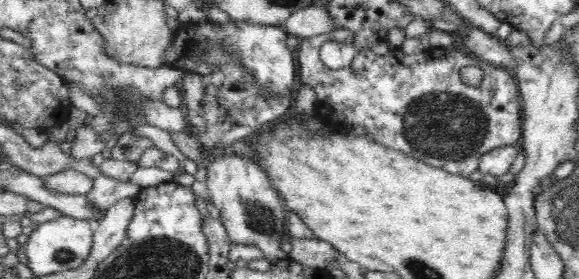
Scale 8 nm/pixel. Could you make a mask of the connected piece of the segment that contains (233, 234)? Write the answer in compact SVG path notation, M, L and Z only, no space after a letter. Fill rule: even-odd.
M214 151L205 157L205 162L210 200L219 209L220 222L225 226L231 243L257 246L271 263L289 258L281 249L281 243L289 237L286 229L288 211L267 173L247 155L227 156Z

